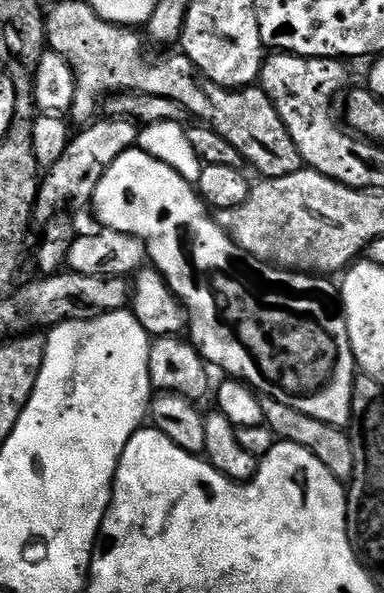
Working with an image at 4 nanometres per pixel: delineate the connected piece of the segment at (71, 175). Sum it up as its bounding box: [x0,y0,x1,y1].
[35,117,138,225]

